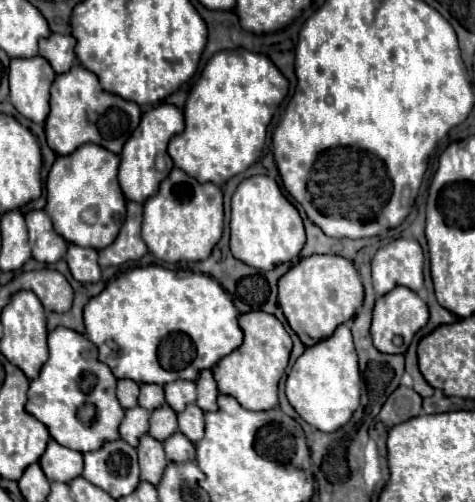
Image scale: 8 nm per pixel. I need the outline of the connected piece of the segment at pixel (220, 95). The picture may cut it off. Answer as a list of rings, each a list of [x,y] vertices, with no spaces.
[[[245,49],[215,53],[205,65],[199,81],[195,83],[195,87],[187,97],[183,109],[185,131],[169,141],[169,155],[173,163],[189,177],[193,177],[197,183],[215,183],[221,187],[237,173],[249,169],[261,157],[267,125],[273,113],[277,111],[277,107],[281,105],[281,101],[285,99],[285,95],[287,95],[287,79],[281,75],[281,71],[273,65],[269,57]]]

